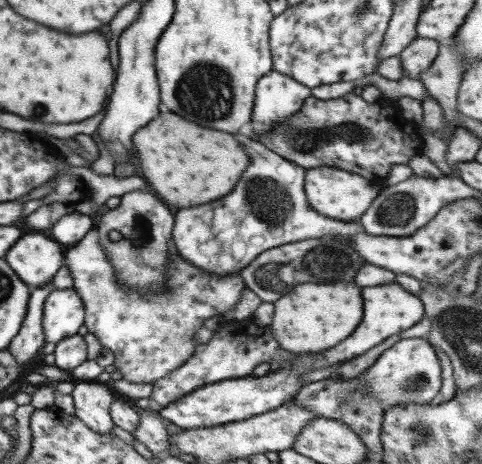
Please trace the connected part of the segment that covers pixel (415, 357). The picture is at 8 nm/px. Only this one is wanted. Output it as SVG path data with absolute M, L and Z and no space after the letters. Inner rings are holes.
M424 337L419 339L400 339L385 349L373 364L358 378L366 383L365 394L378 399L383 412L395 404L428 404L438 400L441 387L441 367L433 347Z

